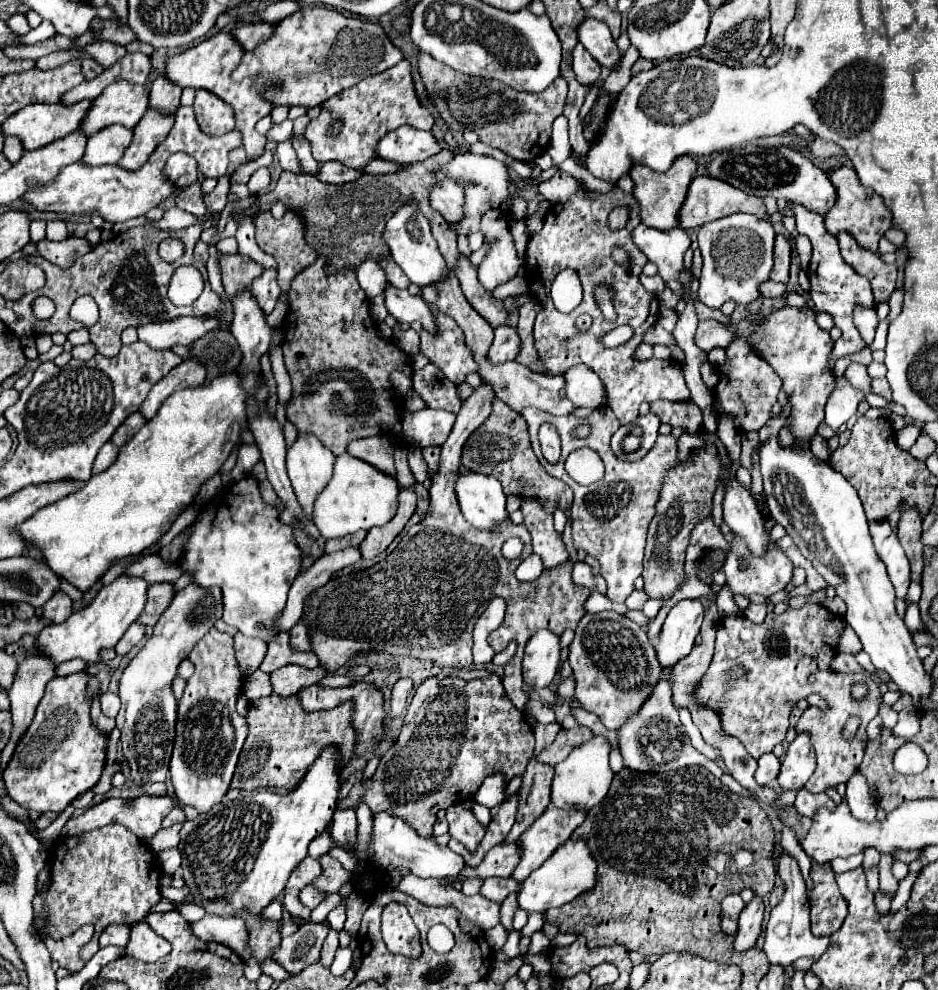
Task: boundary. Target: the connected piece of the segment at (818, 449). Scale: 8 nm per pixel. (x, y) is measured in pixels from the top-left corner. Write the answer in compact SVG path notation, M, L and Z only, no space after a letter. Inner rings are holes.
M816 434L816 436L810 440L810 450L812 450L812 454L814 454L816 458L828 462L828 458L830 458L830 448L828 448L828 442L826 442L822 436Z

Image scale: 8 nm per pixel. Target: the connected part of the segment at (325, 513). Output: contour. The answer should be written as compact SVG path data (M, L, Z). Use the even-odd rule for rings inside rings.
M344 452L336 458L334 476L314 504L314 524L326 540L384 526L398 510L398 492L400 486L394 476L388 476L372 464Z

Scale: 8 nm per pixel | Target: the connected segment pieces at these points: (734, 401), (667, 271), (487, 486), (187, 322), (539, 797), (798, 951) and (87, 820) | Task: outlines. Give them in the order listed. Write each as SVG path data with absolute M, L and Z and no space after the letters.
M736 340L732 346L728 346L726 362L716 370L720 370L720 380L712 392L722 404L722 410L732 412L740 432L758 432L772 416L772 406L782 386L778 374L764 360L760 360L744 340Z
M640 224L632 232L632 240L648 256L650 262L658 264L658 274L662 276L666 286L678 298L684 298L680 272L682 272L684 252L690 248L690 238L686 230L678 228L670 232L660 232L660 230Z
M468 472L456 482L460 510L470 526L478 530L496 530L510 518L506 510L506 494L496 478Z
M176 318L168 322L156 322L156 324L144 324L138 328L138 340L146 342L154 350L172 348L176 344L192 344L206 332L218 328L216 318Z
M532 758L522 776L520 786L520 810L516 814L516 822L506 838L506 842L516 842L520 834L548 808L550 804L550 784L552 784L554 768Z
M782 854L778 860L778 874L786 884L786 892L784 892L784 898L780 900L780 904L770 910L770 918L768 918L768 924L764 930L764 952L770 960L770 964L782 964L782 966L788 966L802 956L820 958L830 944L830 936L816 938L810 932L810 908L807 902L806 884L800 874L798 862L792 856Z
M140 796L140 798L108 798L88 810L84 810L80 816L72 816L64 828L62 828L62 836L76 836L76 834L84 834L88 830L96 830L102 826L108 826L112 822L120 822L122 826L126 826L130 832L134 832L138 838L148 840L152 838L160 828L162 828L162 820L166 818L166 814L174 808L174 798L172 796Z

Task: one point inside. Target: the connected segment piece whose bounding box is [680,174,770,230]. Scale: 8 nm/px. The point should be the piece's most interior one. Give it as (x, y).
(708, 199)

